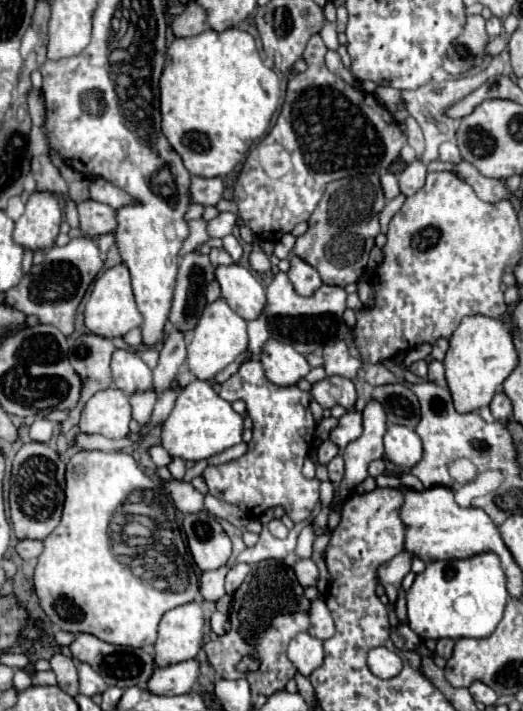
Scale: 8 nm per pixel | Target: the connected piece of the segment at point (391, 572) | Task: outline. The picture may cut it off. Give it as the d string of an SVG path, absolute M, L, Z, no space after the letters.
M401 551L401 553L397 553L397 557L393 557L391 561L383 563L379 567L379 581L385 587L389 601L397 599L401 581L411 571L411 559L413 559L413 555L409 551Z

